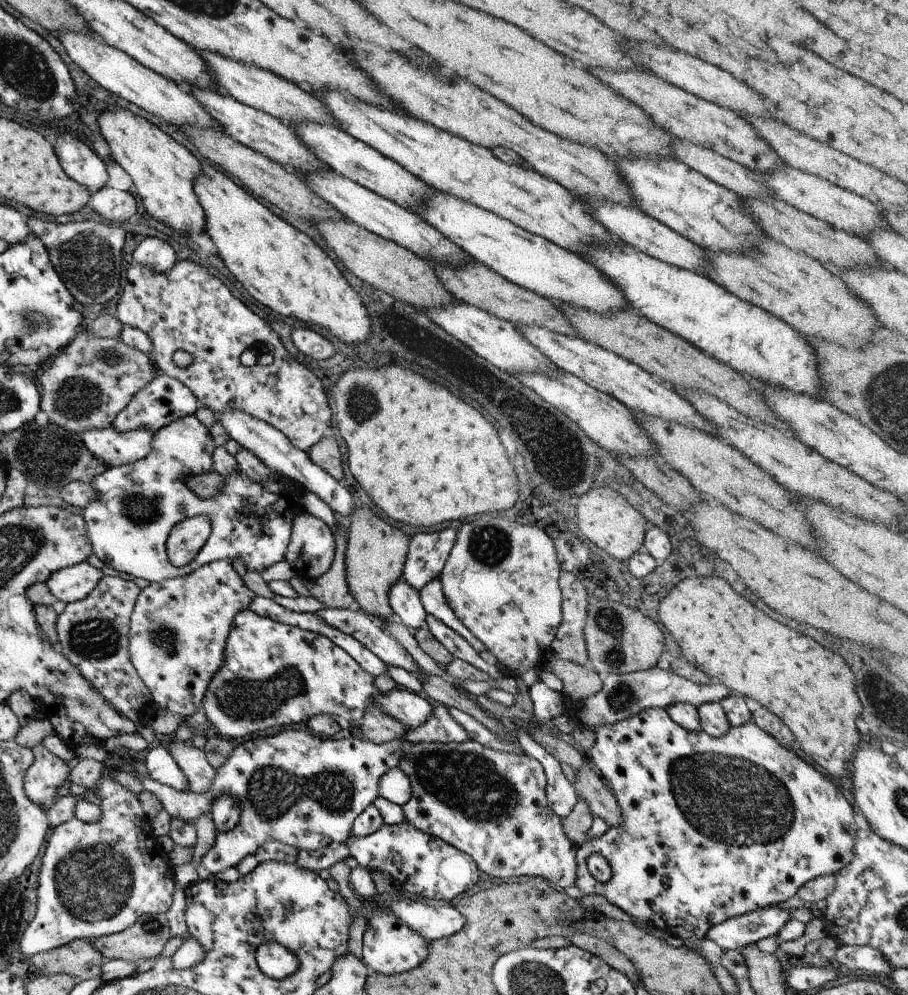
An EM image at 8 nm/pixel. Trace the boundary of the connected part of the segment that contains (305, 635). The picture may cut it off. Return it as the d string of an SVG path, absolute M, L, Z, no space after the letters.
M247 608L232 618L223 665L208 682L200 707L213 728L240 740L271 726L306 722L313 715L341 716L355 722L361 720L369 704L375 704L406 729L422 725L432 707L427 697L401 686L380 693L373 677L328 638L260 617Z

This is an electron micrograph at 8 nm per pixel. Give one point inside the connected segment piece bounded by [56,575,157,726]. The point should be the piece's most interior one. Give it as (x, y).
(92, 633)

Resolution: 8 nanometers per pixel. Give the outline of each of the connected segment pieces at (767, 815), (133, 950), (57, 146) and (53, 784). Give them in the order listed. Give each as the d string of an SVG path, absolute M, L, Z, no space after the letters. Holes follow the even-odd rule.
M649 707L637 712L629 718L594 728L594 744L586 751L586 760L591 760L593 766L599 770L600 778L609 786L610 793L620 809L621 822L609 827L602 835L595 839L586 840L576 847L576 871L573 886L581 894L602 896L619 910L623 910L635 920L647 926L664 930L667 936L680 939L701 940L706 938L707 930L727 919L741 916L755 909L773 906L791 898L800 886L808 880L823 875L834 875L851 859L854 853L856 825L853 822L852 806L841 795L838 783L823 772L818 772L809 761L797 757L791 749L781 746L775 738L761 730L752 720L739 726L729 726L726 733L718 737L709 736L705 731L688 731L675 724L669 718L665 709ZM590 854L600 854L610 866L611 878L604 883L596 881L587 870L586 858Z
M164 913L139 915L125 930L97 937L93 946L106 959L139 962L159 956L170 938Z
M59 134L53 147L63 172L92 193L107 182L105 163L75 136Z
M36 744L31 748L32 763L28 766L28 769L24 772L22 780L22 787L25 796L37 806L42 807L45 814L49 810L49 807L61 796L58 795L58 788L68 780L68 774L70 773L71 763L77 759L71 758L69 762L61 760L51 754L44 746Z

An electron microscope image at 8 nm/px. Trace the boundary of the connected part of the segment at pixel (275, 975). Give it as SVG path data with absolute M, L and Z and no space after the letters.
M265 941L255 951L259 970L272 979L282 979L297 968L295 955L275 941Z

